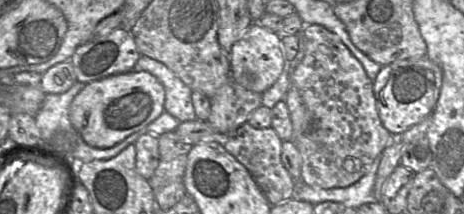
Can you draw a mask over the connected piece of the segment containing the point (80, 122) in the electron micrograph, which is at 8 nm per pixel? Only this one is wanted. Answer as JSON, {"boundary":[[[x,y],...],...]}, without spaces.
{"boundary":[[[146,71],[115,74],[87,83],[70,106],[70,121],[91,147],[111,148],[145,128],[165,111],[165,89]]]}

